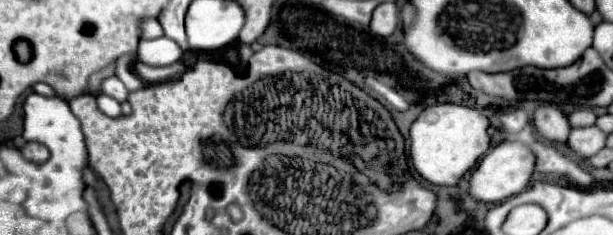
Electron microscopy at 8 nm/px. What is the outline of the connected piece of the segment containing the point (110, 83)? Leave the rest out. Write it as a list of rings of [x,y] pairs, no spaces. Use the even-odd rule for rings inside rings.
[[[107,77],[101,83],[101,91],[113,99],[117,99],[119,103],[125,103],[129,97],[129,89],[117,79],[117,77]]]

